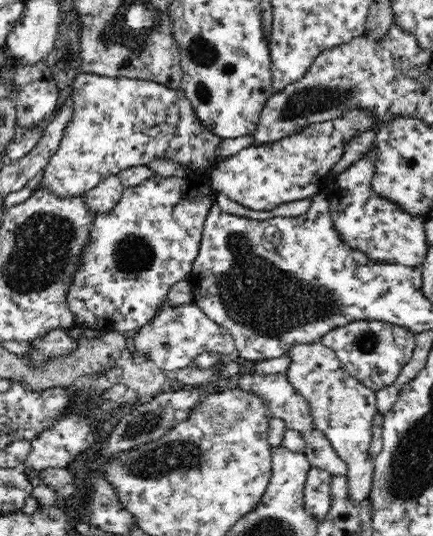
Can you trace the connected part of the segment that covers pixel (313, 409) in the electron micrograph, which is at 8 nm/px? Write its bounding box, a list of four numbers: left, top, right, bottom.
[288,342,377,504]

